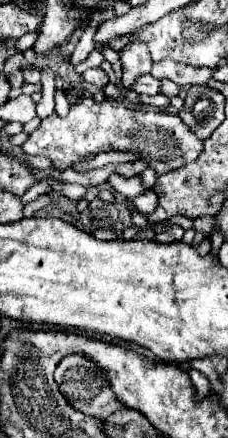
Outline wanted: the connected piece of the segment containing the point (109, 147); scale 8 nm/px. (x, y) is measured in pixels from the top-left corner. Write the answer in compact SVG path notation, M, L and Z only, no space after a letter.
M71 84L71 88L77 92L77 102L71 104L69 114L65 118L51 114L49 118L41 120L39 128L33 130L21 146L25 154L45 154L57 170L65 170L75 162L97 156L99 152L135 152L149 164L149 168L155 170L157 176L177 170L197 160L201 154L203 140L195 132L189 132L177 114L131 110L115 100L97 104L91 92L81 84Z

